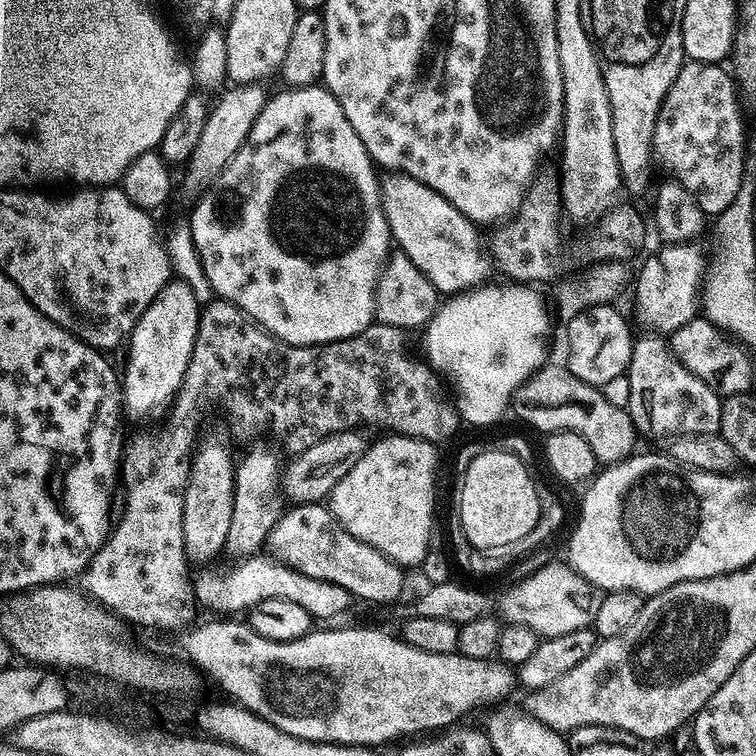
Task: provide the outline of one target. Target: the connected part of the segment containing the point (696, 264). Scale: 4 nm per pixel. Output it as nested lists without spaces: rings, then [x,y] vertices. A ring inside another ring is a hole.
[[[668,246],[663,249],[660,260],[652,256],[640,268],[634,280],[636,288],[636,320],[652,334],[671,334],[686,322],[690,322],[698,312],[698,287],[702,282],[702,260],[688,256],[684,246]]]

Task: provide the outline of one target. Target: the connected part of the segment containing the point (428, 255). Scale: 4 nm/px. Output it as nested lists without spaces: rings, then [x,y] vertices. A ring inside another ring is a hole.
[[[388,174],[384,184],[379,185],[380,203],[384,205],[384,217],[388,220],[388,231],[391,239],[398,243],[399,251],[405,252],[427,276],[428,281],[436,287],[437,293],[454,294],[481,283],[484,276],[484,260],[480,254],[481,239],[476,229],[466,216],[450,207],[450,202],[442,198],[433,188],[428,188],[412,176]]]

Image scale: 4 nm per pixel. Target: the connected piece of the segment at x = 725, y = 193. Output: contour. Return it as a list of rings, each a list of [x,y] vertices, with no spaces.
[[[688,60],[680,67],[670,90],[664,95],[656,125],[652,130],[652,151],[655,159],[669,172],[671,179],[696,197],[698,206],[705,217],[715,218],[720,215],[730,202],[734,202],[734,194],[738,194],[738,186],[743,178],[743,164],[746,144],[744,144],[744,128],[740,122],[738,90],[727,71],[723,72],[720,64],[707,64],[697,60]]]

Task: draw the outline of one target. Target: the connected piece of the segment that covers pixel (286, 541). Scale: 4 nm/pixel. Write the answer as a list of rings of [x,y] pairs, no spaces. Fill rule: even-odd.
[[[323,503],[297,504],[287,510],[289,512],[281,520],[279,517],[273,523],[266,539],[266,548],[272,551],[273,561],[310,578],[334,582],[339,588],[345,588],[352,598],[361,596],[376,604],[391,605],[403,597],[400,596],[404,592],[401,565],[393,564],[378,550],[350,535]]]

